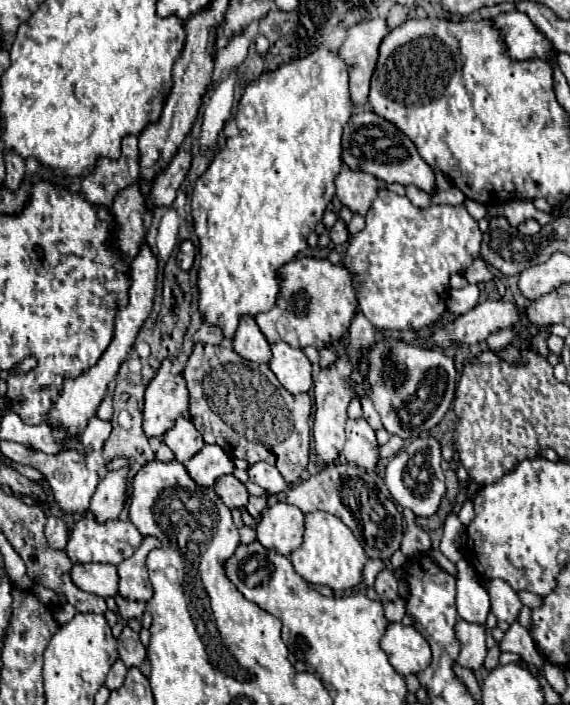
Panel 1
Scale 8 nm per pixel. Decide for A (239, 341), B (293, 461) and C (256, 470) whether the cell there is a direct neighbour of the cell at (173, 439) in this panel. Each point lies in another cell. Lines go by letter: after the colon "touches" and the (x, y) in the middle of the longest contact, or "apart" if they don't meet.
A: apart
B: touches (196, 428)
C: apart

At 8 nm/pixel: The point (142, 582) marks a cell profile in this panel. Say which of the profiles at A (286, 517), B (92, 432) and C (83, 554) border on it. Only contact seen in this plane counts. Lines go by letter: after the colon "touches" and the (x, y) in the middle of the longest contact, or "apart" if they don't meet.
A: apart
B: apart
C: touches (133, 553)

